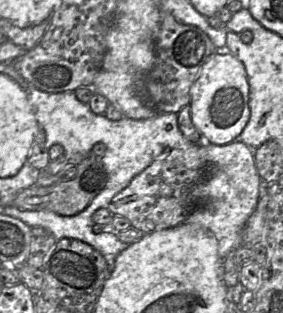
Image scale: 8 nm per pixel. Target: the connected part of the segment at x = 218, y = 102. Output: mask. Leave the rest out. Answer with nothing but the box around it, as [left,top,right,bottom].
[189,53,250,143]

